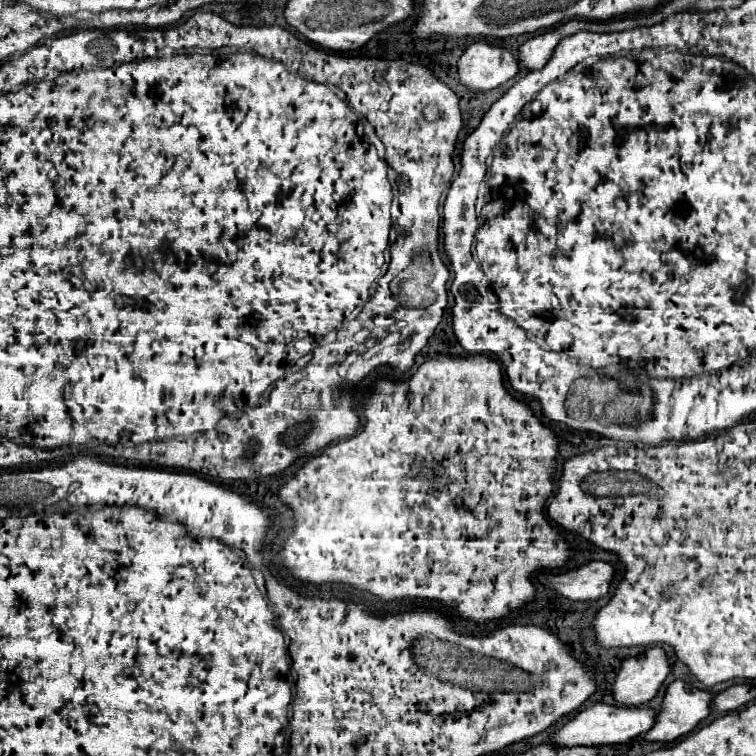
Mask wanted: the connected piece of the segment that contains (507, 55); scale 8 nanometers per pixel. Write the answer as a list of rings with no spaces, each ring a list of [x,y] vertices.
[[[488,42],[470,44],[458,60],[458,78],[476,92],[488,92],[520,72],[516,54]]]

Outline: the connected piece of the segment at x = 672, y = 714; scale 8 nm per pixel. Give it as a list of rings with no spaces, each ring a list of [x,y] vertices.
[[[682,680],[672,682],[666,688],[662,708],[656,714],[654,726],[634,740],[646,742],[672,742],[692,732],[700,720],[710,714],[712,694],[692,688]]]

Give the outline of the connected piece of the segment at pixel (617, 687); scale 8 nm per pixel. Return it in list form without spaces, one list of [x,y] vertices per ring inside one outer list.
[[[654,646],[640,656],[626,658],[612,684],[612,698],[622,706],[640,706],[652,700],[670,674],[668,658],[662,648]]]

